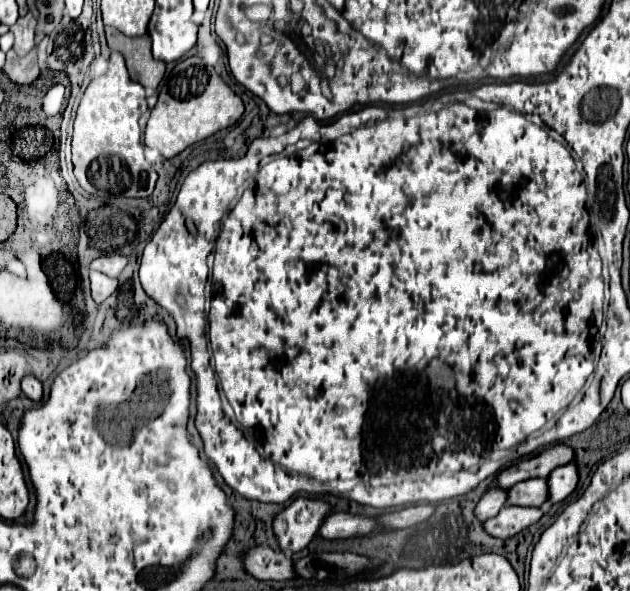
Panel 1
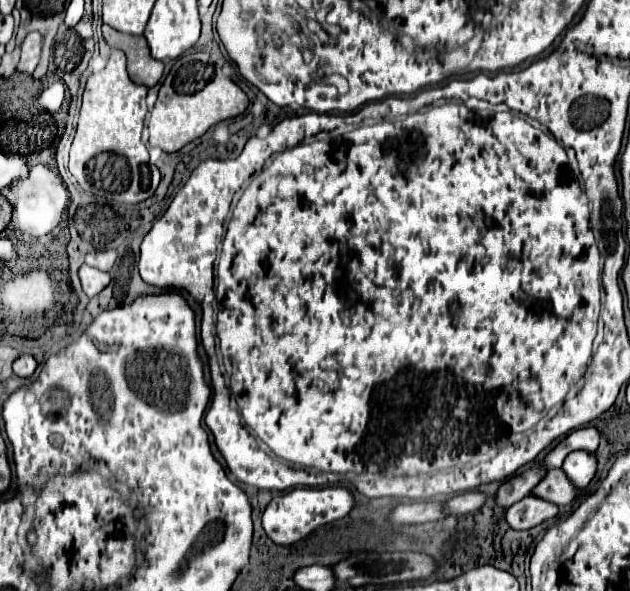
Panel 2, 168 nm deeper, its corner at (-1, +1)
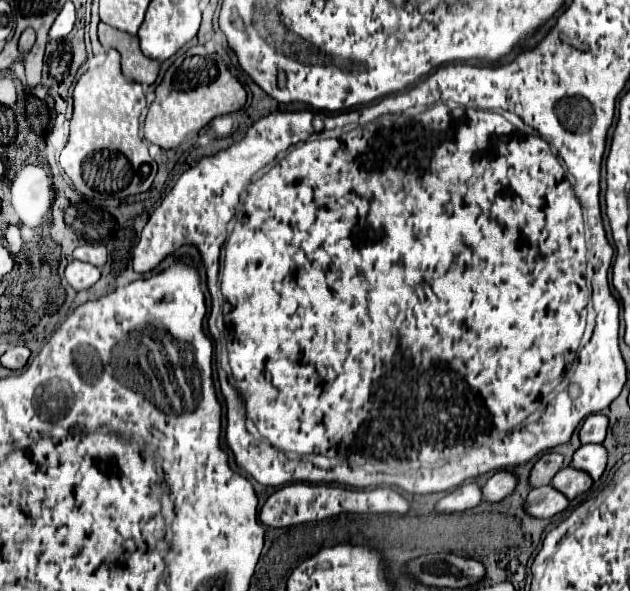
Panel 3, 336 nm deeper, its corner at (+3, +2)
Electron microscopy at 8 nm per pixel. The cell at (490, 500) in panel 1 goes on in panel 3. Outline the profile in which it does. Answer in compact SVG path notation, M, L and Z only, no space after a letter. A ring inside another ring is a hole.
M558 452L544 454L534 464L534 468L530 472L530 486L538 488L538 486L544 486L544 484L550 484L550 480L554 478L554 474L562 468L562 462L564 462L564 456L558 454Z

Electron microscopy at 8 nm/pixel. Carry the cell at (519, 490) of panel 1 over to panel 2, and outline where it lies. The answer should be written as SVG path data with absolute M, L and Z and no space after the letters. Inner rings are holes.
M552 469L552 471L548 471L548 475L542 477L538 487L534 487L532 495L562 507L562 505L568 505L574 499L576 487L568 481L568 477L564 475L562 469Z

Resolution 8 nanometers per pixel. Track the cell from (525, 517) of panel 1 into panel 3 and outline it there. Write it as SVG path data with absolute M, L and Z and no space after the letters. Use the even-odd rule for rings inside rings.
M550 484L548 486L540 486L540 488L534 488L530 494L528 494L528 500L526 500L526 510L530 516L534 518L552 518L554 514L562 512L568 508L568 498L554 490Z

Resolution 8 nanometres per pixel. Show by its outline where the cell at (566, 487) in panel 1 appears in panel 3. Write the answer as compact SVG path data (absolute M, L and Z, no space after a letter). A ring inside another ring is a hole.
M584 444L576 450L572 458L572 466L588 472L594 480L598 480L608 464L608 452L602 444Z

